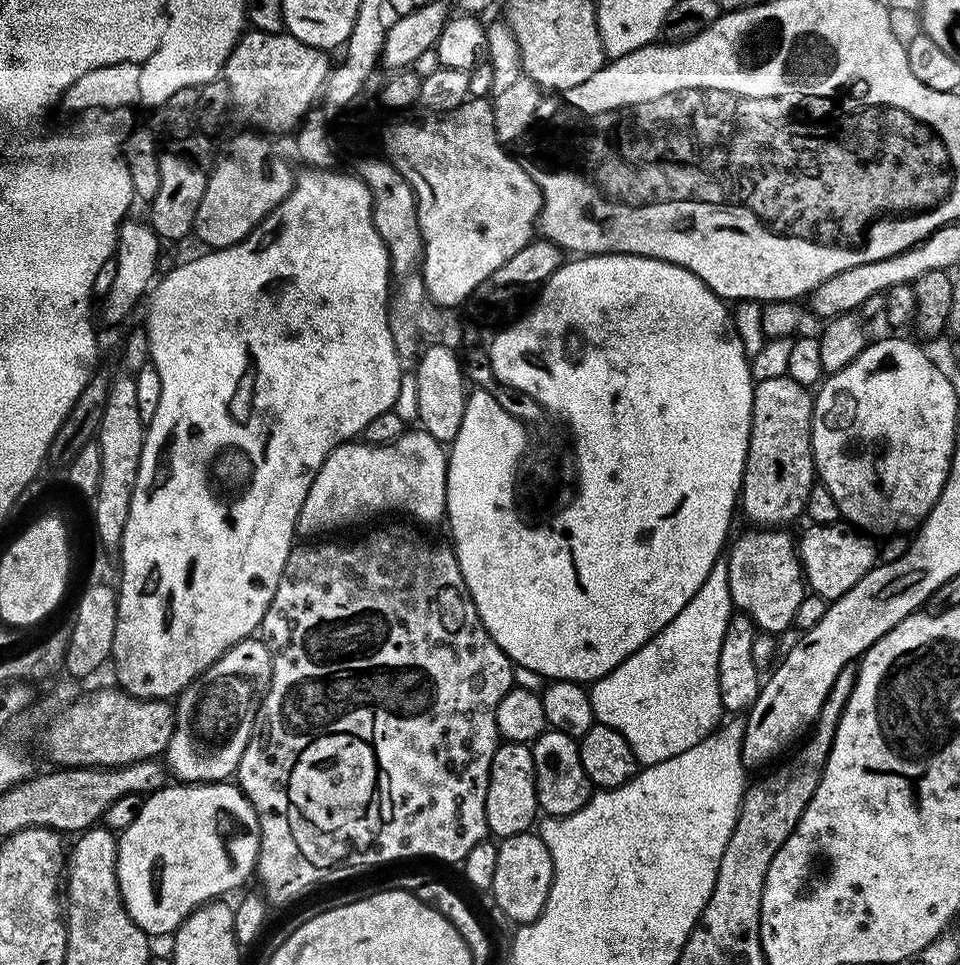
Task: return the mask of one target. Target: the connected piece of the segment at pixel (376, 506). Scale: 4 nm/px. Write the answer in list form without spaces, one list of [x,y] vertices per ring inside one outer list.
[[[405,431],[392,444],[339,444],[316,472],[296,519],[297,533],[304,538],[320,538],[323,532],[360,524],[383,512],[405,512],[424,524],[441,523],[448,506],[448,452],[430,434],[415,431]]]

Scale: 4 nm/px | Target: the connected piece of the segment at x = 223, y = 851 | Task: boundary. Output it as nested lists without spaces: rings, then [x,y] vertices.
[[[183,782],[173,783],[171,786],[165,786],[158,791],[151,793],[143,801],[138,816],[126,826],[124,831],[119,833],[116,842],[116,877],[120,887],[120,897],[130,914],[132,921],[137,926],[147,932],[149,937],[156,936],[167,937],[175,933],[181,922],[185,920],[195,908],[200,908],[204,904],[214,900],[227,897],[227,892],[232,892],[235,888],[240,888],[247,882],[256,870],[256,859],[258,858],[258,846],[260,845],[260,827],[258,826],[258,814],[254,810],[251,802],[244,797],[244,791],[235,783],[221,782],[219,784],[185,784]]]

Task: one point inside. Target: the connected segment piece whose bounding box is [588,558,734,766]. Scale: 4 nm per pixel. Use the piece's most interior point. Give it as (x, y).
(665, 698)

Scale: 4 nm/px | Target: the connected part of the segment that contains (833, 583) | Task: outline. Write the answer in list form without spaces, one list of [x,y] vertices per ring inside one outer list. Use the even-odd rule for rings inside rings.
[[[844,522],[834,524],[807,525],[801,536],[798,536],[798,551],[800,553],[800,568],[804,571],[805,585],[815,595],[829,602],[836,600],[846,590],[850,590],[862,578],[876,567],[876,544],[871,535],[857,530]],[[872,539],[872,540],[871,540]]]

